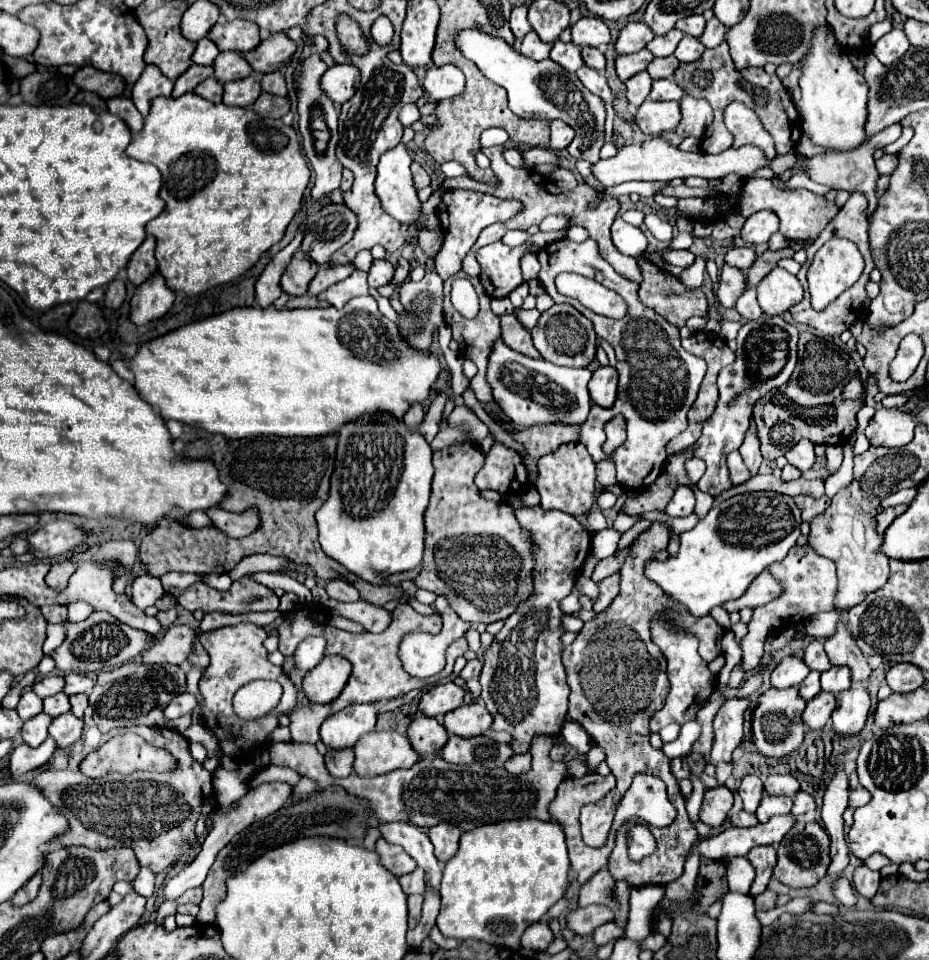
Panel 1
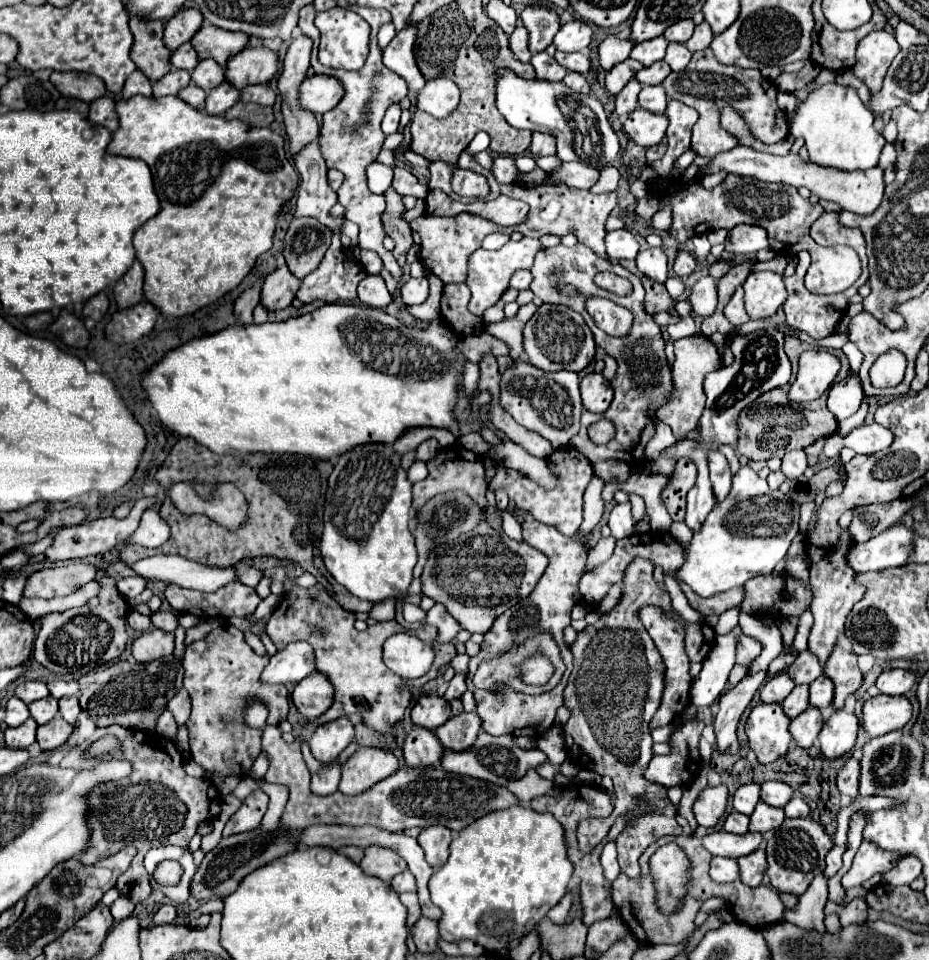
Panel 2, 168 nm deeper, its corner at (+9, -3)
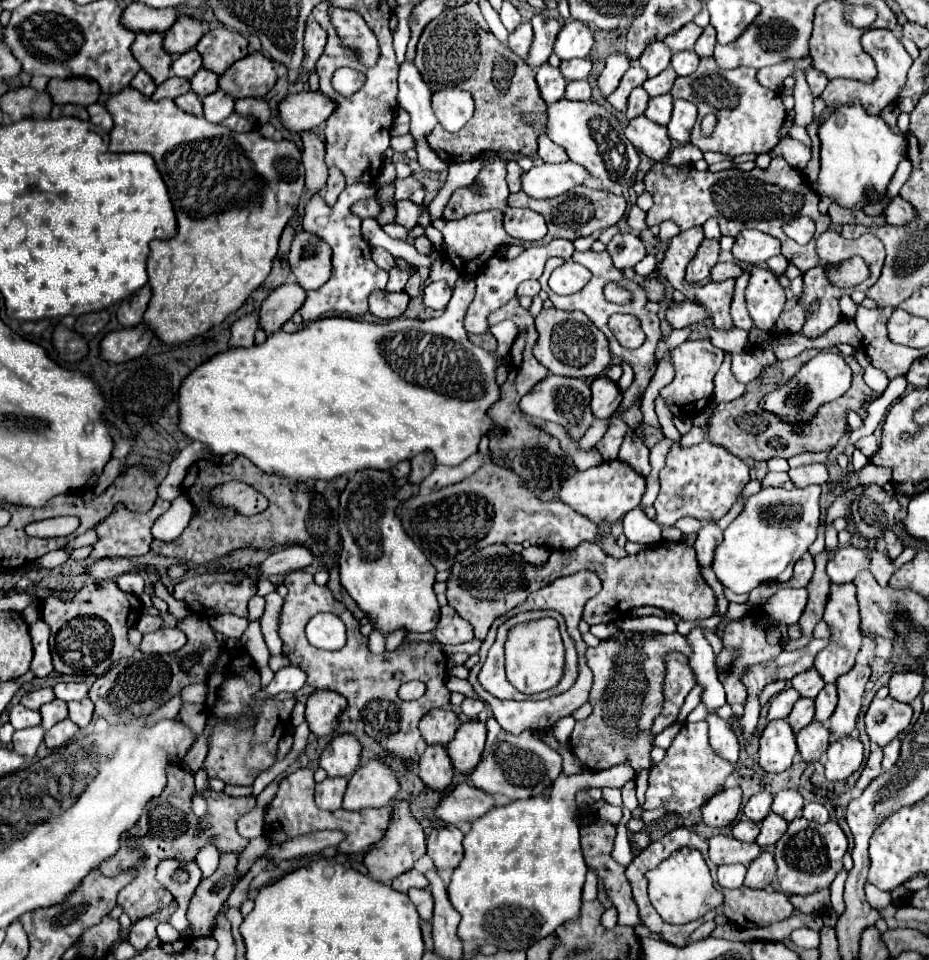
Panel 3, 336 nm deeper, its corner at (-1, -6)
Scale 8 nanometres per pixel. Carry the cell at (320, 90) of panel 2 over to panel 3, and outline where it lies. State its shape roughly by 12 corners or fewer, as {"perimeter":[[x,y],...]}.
{"perimeter":[[322,92],[288,94],[278,120],[288,132],[322,124],[336,104]]}

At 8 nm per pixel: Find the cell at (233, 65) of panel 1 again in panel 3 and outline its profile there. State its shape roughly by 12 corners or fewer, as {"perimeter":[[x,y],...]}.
{"perimeter":[[202,68],[190,78],[198,96],[218,90],[214,72]]}

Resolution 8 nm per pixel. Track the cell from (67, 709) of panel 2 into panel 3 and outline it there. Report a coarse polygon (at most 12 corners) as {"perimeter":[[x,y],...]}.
{"perimeter":[[90,698],[68,702],[70,718],[86,728],[94,714]]}

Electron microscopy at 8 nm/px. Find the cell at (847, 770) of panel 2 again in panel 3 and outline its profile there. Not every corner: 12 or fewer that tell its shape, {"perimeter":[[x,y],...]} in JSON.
{"perimeter":[[882,748],[870,752],[856,788],[864,790],[882,772]]}

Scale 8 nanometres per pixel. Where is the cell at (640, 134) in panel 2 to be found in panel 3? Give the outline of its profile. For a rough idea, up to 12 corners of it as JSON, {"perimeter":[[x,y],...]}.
{"perimeter":[[646,116],[630,120],[626,138],[660,162],[670,152],[664,126]]}

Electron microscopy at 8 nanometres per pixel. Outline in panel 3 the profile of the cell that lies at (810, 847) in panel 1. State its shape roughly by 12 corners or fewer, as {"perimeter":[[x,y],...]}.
{"perimeter":[[792,820],[774,850],[778,886],[828,888],[848,840],[838,822]]}

